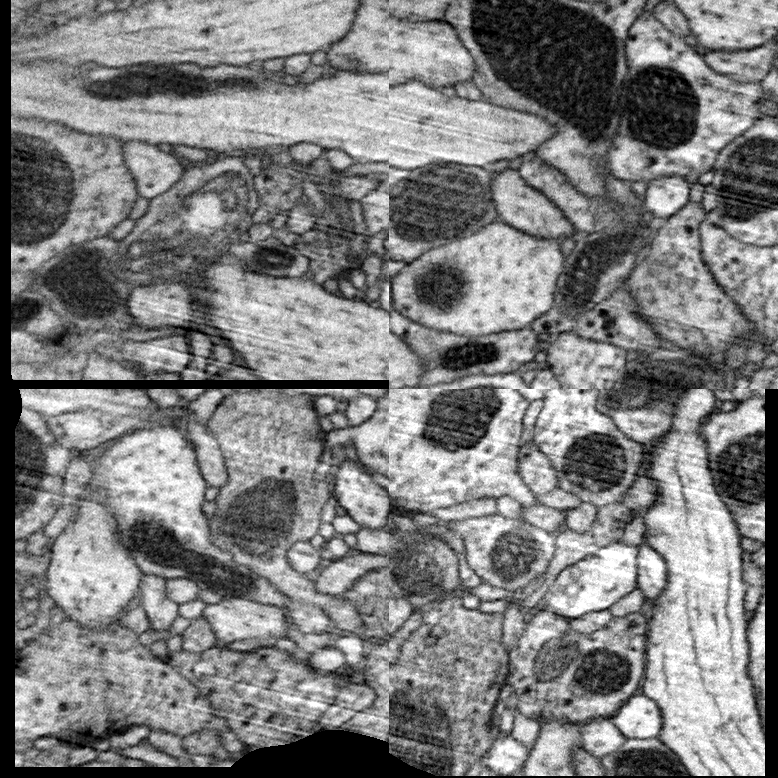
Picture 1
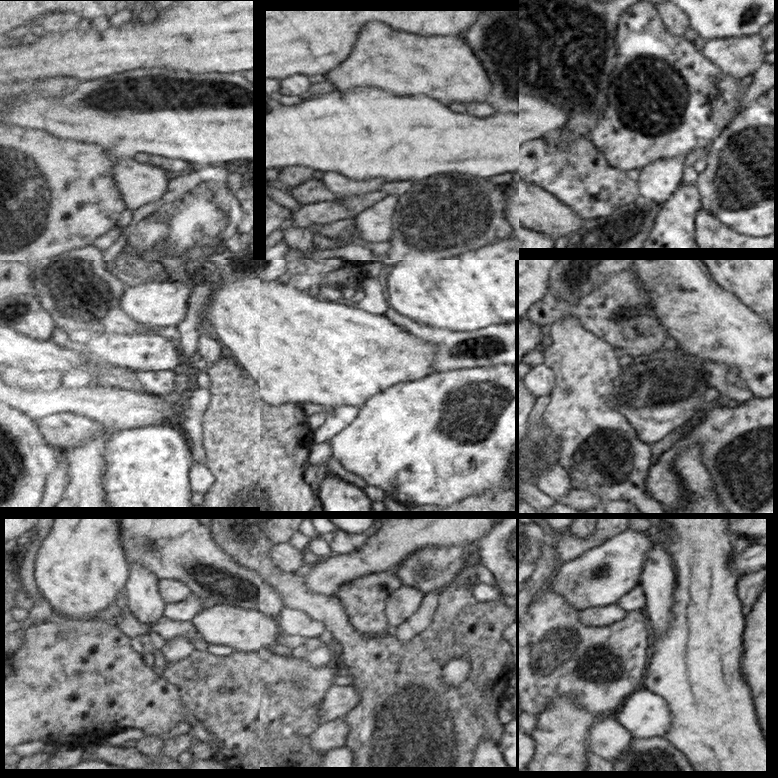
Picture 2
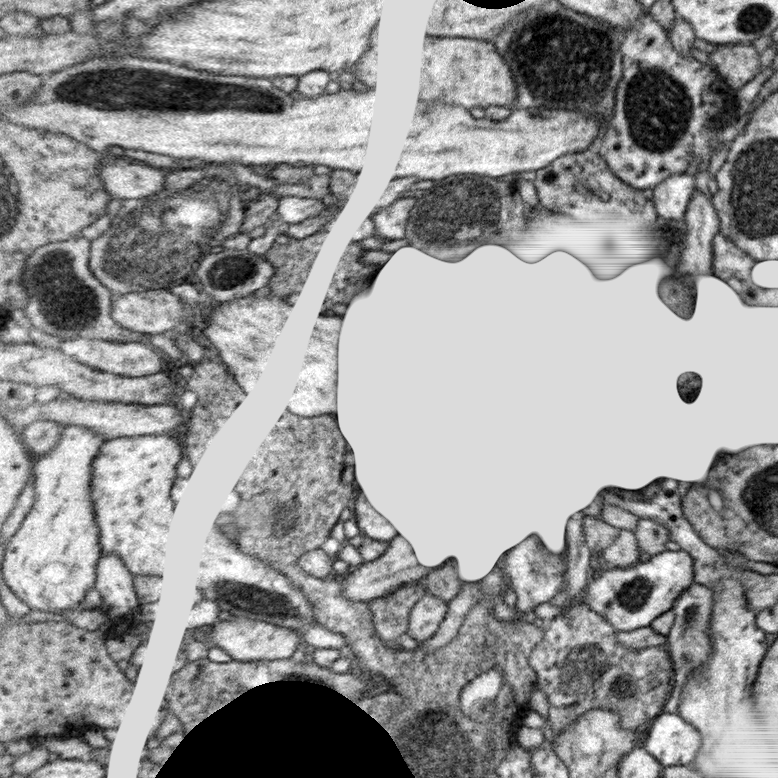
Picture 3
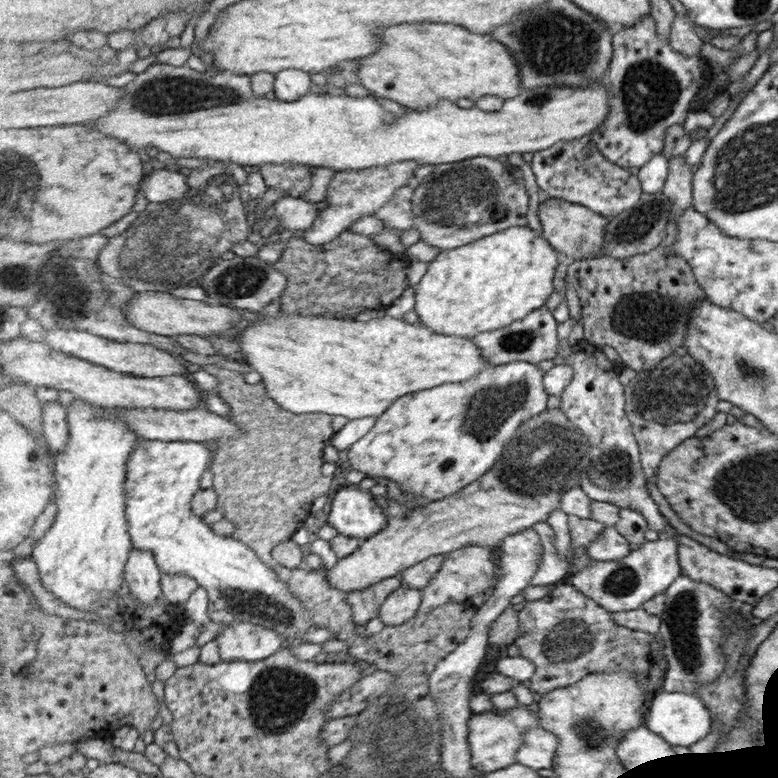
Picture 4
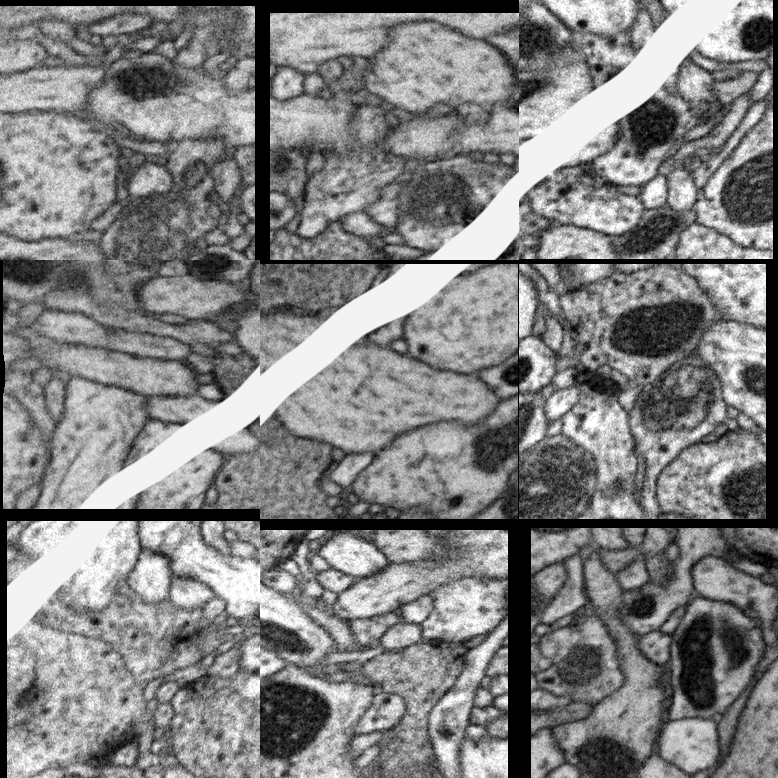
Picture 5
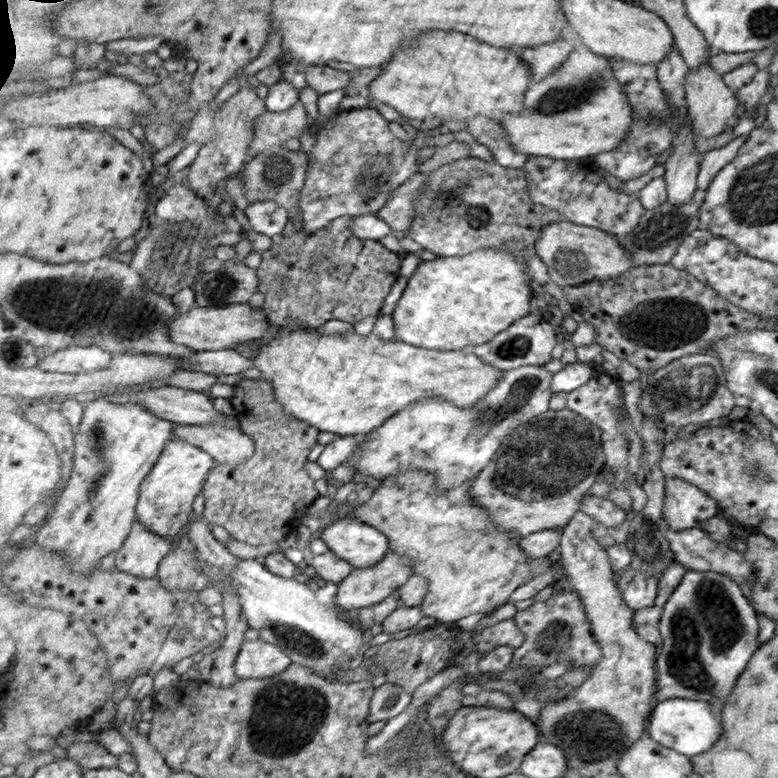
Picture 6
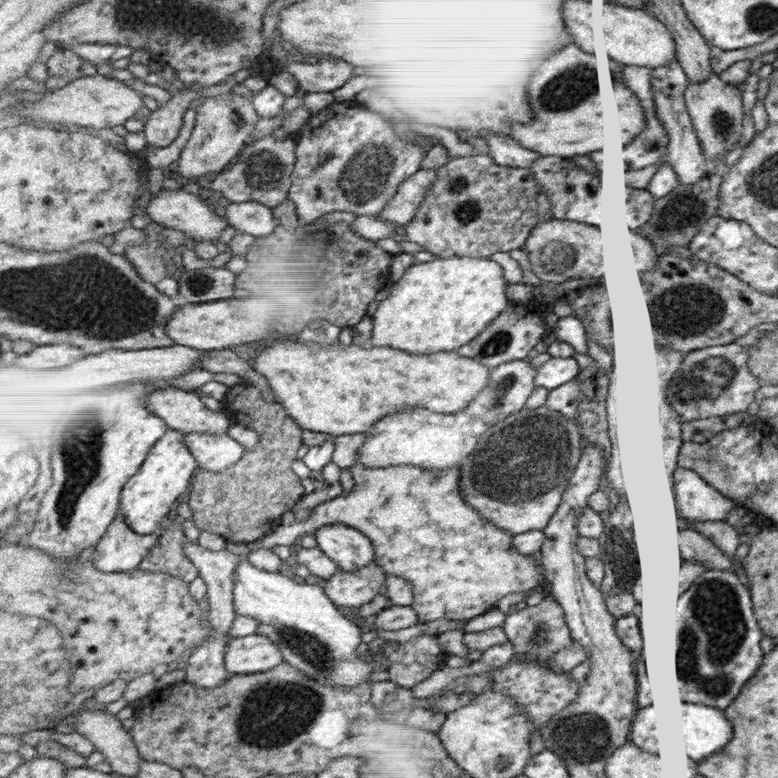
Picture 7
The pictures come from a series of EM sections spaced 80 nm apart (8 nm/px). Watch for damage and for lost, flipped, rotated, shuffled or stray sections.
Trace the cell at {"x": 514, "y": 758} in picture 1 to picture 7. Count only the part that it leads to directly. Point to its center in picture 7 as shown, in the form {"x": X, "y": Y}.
{"x": 547, "y": 768}

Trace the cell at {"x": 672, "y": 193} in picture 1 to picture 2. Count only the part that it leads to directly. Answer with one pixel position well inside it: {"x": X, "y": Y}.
{"x": 658, "y": 182}

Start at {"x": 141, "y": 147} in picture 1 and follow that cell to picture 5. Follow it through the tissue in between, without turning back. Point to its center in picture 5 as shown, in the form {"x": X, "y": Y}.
{"x": 151, "y": 178}

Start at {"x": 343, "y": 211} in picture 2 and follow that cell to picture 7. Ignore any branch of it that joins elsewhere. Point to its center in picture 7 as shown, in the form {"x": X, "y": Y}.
{"x": 255, "y": 219}

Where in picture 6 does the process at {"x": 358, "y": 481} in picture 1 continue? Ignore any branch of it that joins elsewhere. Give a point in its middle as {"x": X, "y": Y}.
{"x": 362, "y": 546}

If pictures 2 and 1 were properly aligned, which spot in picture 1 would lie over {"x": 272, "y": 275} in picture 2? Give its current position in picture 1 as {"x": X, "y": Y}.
{"x": 287, "y": 274}

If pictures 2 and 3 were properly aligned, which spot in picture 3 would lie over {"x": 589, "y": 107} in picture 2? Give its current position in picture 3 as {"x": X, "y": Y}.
{"x": 604, "y": 123}

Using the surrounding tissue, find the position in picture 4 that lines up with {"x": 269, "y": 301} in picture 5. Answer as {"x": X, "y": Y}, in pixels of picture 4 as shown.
{"x": 293, "y": 313}

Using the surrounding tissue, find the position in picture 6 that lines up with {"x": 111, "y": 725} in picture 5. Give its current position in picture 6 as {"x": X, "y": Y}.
{"x": 90, "y": 706}

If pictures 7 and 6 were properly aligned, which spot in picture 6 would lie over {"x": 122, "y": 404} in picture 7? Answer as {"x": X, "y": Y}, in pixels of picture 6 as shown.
{"x": 138, "y": 405}

